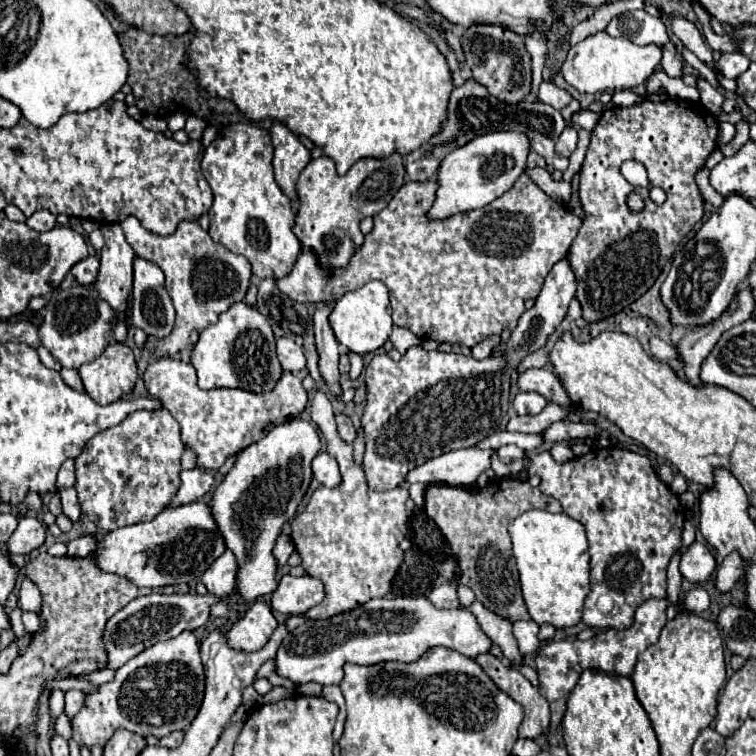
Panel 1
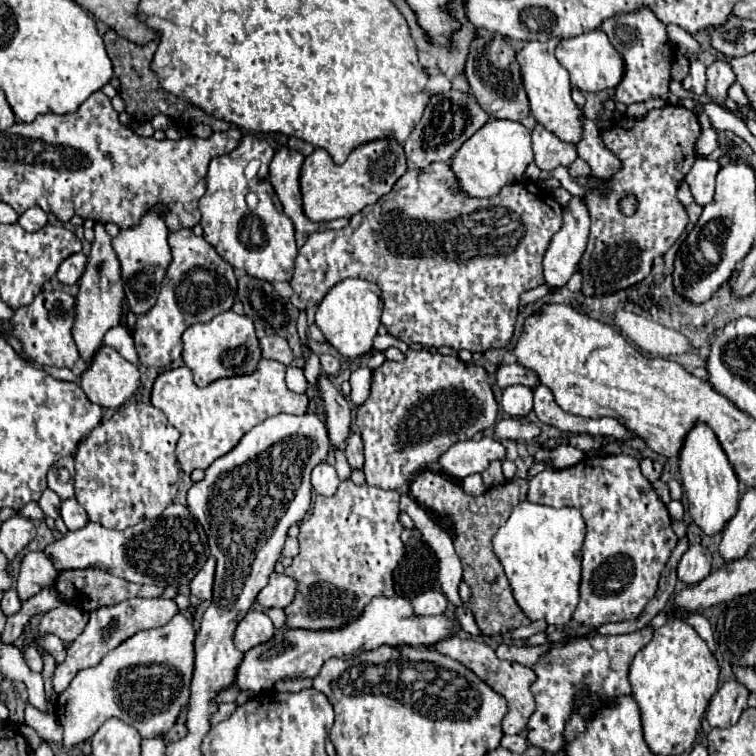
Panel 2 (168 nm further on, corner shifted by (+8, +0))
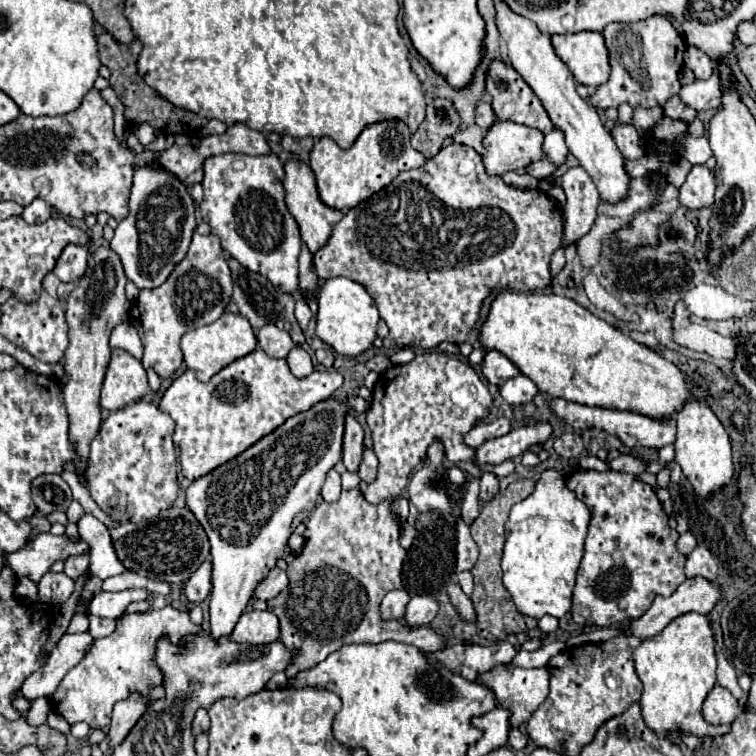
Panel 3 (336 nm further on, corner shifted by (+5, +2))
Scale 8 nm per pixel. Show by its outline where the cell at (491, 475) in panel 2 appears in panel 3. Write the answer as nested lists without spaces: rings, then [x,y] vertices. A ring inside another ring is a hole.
[[[484,472],[480,476],[480,500],[488,502],[498,494],[498,478],[490,472]]]

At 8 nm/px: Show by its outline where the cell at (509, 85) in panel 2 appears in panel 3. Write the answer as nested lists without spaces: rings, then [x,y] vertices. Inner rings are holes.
[[[492,62],[488,80],[486,80],[486,88],[488,88],[488,94],[492,96],[492,108],[500,120],[518,122],[518,124],[524,124],[524,126],[530,126],[530,128],[536,128],[542,132],[548,132],[554,128],[540,98],[536,98],[532,88],[524,82],[524,78],[512,66],[508,66],[504,62]]]

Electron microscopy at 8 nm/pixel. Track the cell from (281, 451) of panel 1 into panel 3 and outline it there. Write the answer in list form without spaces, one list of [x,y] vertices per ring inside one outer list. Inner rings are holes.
[[[360,396],[346,398],[326,398],[314,404],[310,410],[300,412],[288,418],[280,428],[272,434],[258,440],[246,452],[236,456],[234,460],[218,466],[208,476],[194,480],[186,488],[186,504],[204,526],[210,538],[210,554],[212,554],[212,602],[210,602],[210,636],[230,636],[240,614],[244,612],[248,600],[254,594],[256,584],[268,574],[270,568],[276,566],[276,560],[284,554],[290,534],[294,528],[308,518],[312,512],[320,488],[328,470],[342,460],[342,436],[344,436],[344,418],[348,412],[366,412],[368,402]]]

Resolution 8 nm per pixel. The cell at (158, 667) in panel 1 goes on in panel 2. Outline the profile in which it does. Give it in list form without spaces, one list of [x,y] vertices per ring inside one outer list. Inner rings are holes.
[[[177,614],[161,628],[137,632],[109,652],[95,668],[81,670],[55,704],[55,716],[65,730],[63,746],[73,748],[83,744],[113,716],[133,726],[143,738],[169,732],[189,702],[193,638],[195,630],[191,622],[183,614]]]

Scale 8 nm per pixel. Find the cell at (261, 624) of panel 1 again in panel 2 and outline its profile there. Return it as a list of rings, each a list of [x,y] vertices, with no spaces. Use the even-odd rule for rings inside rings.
[[[251,610],[247,612],[247,616],[239,622],[237,630],[235,630],[235,648],[241,652],[247,652],[249,648],[267,642],[273,636],[275,628],[269,620],[269,616],[261,610]]]

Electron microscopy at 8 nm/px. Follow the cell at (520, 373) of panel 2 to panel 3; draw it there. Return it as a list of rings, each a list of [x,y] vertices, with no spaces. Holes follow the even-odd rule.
[[[488,350],[484,354],[484,362],[482,362],[482,374],[484,378],[494,384],[500,386],[504,384],[508,378],[514,378],[520,374],[520,370],[498,350]]]

